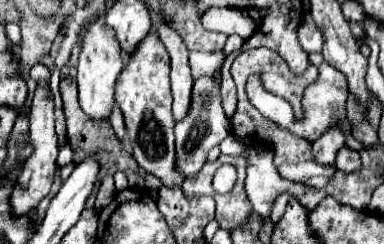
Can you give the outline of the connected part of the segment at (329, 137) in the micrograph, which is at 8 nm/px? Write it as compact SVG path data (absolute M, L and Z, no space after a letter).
M339 126L327 128L317 140L315 140L315 160L319 164L333 164L337 150L345 144L345 136Z

